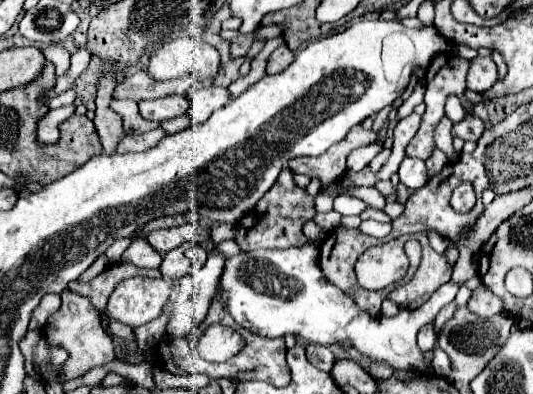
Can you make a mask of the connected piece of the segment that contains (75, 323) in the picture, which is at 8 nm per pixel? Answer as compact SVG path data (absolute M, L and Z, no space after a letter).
M63 290L61 298L63 298L61 308L51 318L47 318L43 332L51 344L63 346L69 352L69 360L67 360L67 366L63 368L63 372L67 374L67 378L77 378L99 364L111 362L115 358L113 342L111 342L111 336L107 334L107 330L103 328L101 312L91 304L91 300L87 296L81 296L71 290Z

